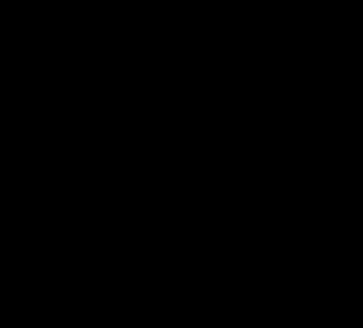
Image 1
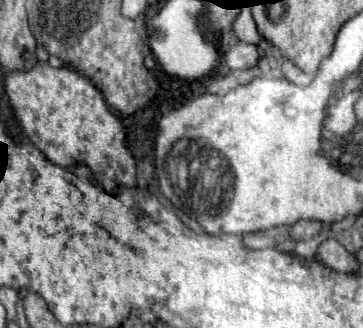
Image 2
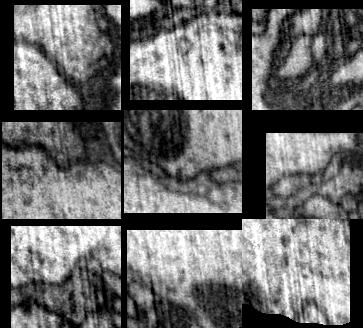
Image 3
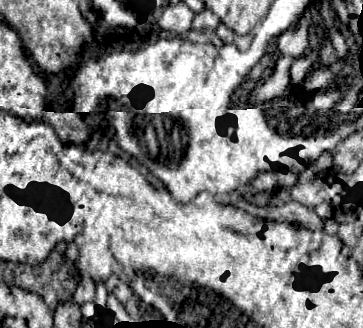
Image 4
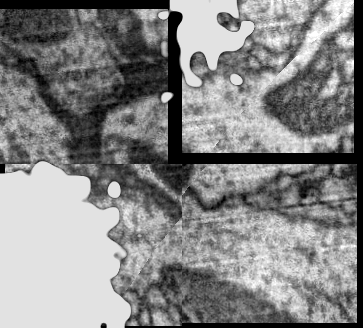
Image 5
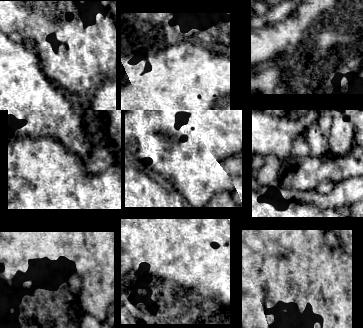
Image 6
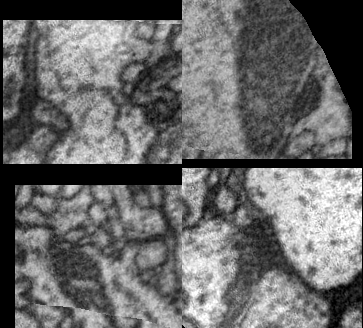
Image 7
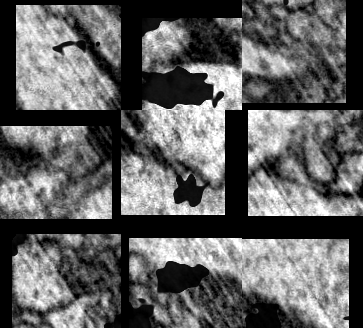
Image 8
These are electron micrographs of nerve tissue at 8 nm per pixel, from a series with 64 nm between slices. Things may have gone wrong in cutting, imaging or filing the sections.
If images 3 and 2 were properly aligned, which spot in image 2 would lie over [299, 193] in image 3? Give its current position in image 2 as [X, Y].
[314, 235]

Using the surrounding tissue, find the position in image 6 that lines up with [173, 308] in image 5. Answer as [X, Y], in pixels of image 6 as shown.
[131, 312]

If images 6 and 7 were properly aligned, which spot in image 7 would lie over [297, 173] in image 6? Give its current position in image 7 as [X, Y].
[143, 229]

